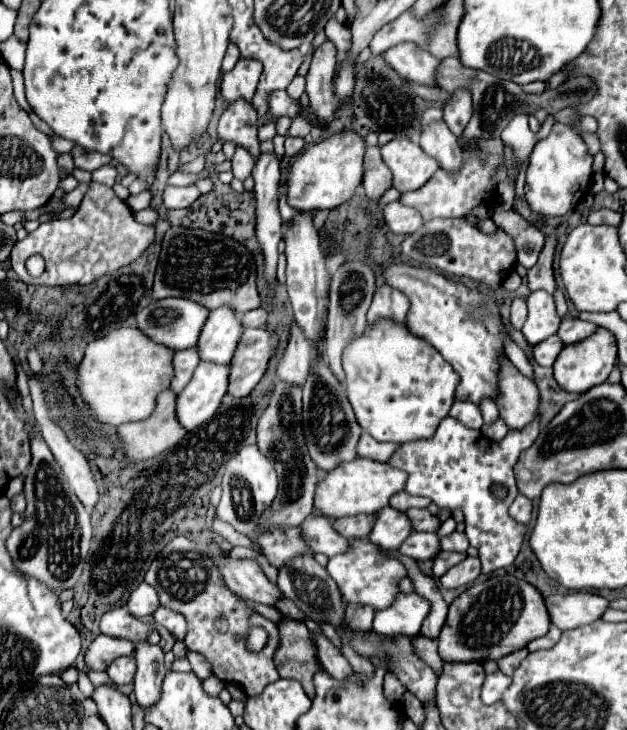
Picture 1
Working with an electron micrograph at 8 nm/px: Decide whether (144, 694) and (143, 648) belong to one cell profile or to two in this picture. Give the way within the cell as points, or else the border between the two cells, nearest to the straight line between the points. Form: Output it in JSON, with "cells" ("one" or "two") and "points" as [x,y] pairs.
{"cells":"one","points":[[148,671]]}

